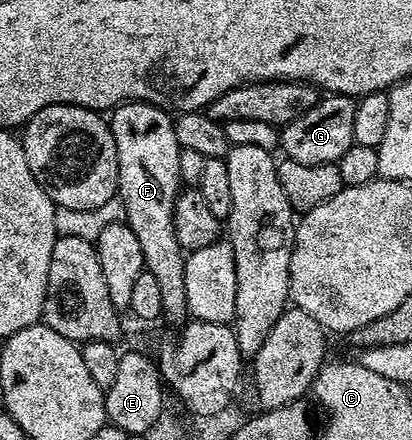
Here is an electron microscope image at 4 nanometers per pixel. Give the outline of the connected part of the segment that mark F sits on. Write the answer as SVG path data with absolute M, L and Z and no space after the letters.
M127 101L118 105L108 117L112 139L116 139L116 159L118 160L118 191L117 196L122 202L127 225L132 227L132 235L140 242L140 251L144 251L146 260L145 272L155 277L162 293L162 317L165 320L182 323L187 320L188 295L184 295L184 267L186 257L184 250L176 239L174 230L174 204L180 192L180 155L182 148L176 143L174 117L169 112L146 101Z

